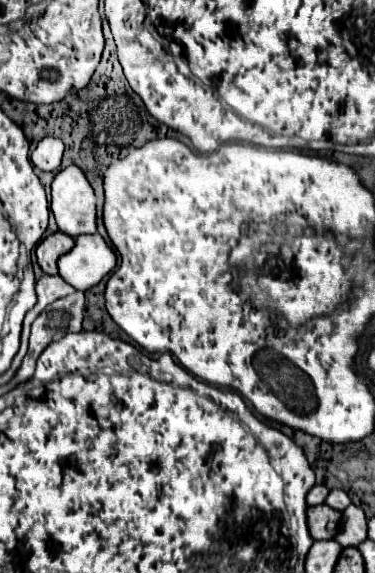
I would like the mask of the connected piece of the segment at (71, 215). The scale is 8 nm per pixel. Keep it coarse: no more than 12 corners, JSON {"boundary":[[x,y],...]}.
{"boundary":[[78,166],[54,176],[60,232],[96,232],[96,196]]}

